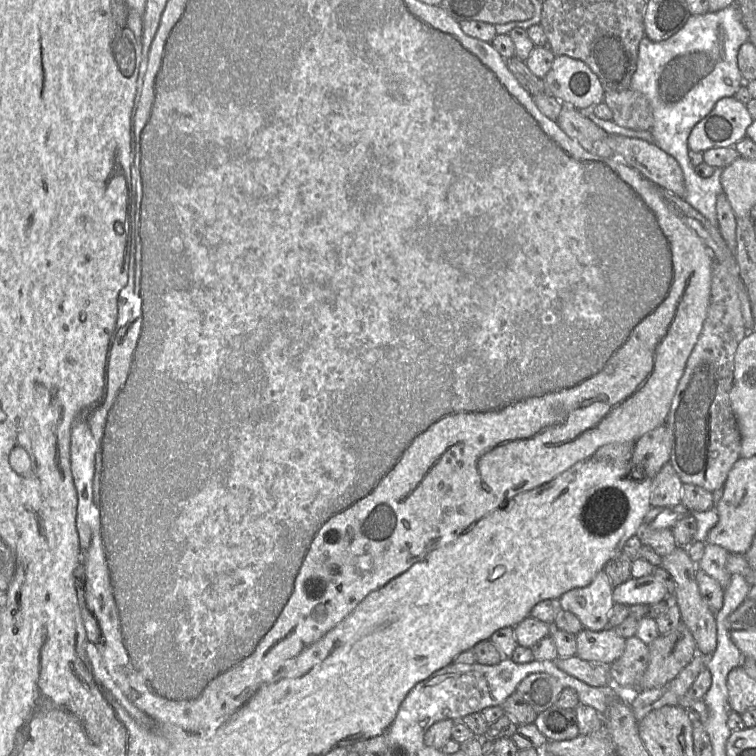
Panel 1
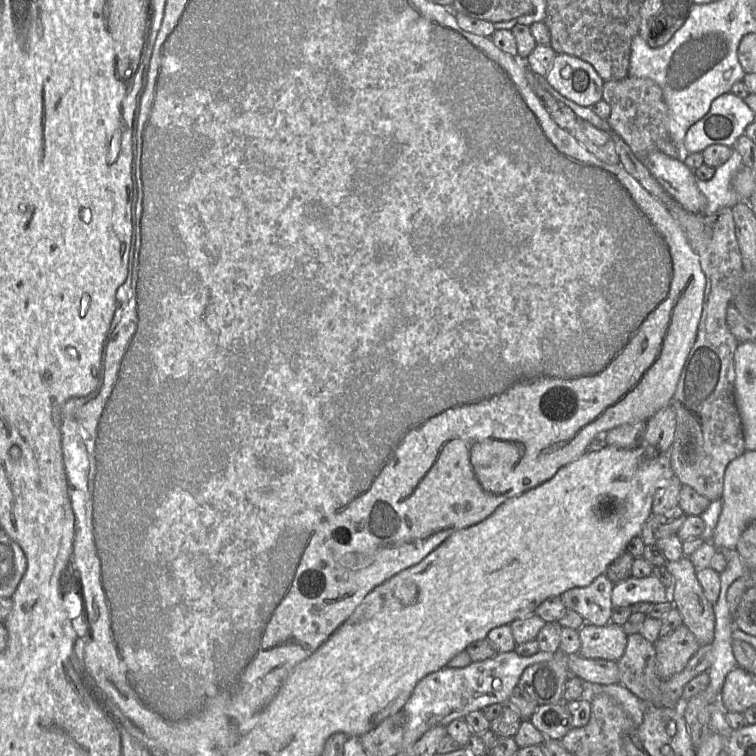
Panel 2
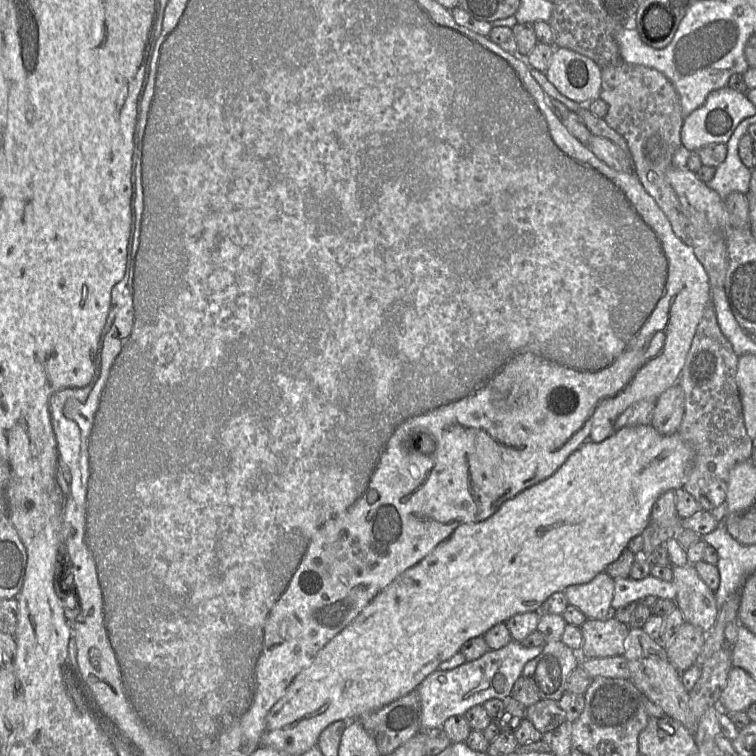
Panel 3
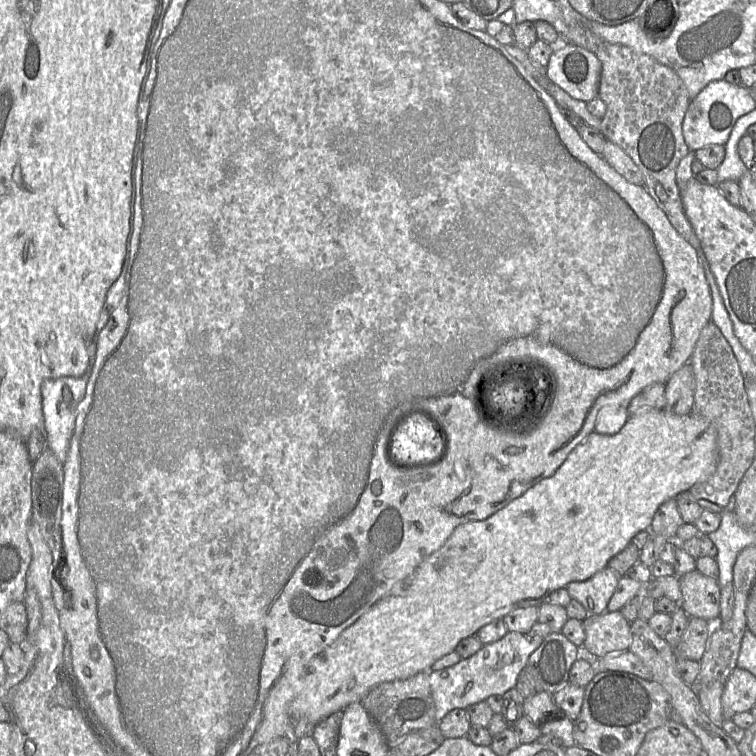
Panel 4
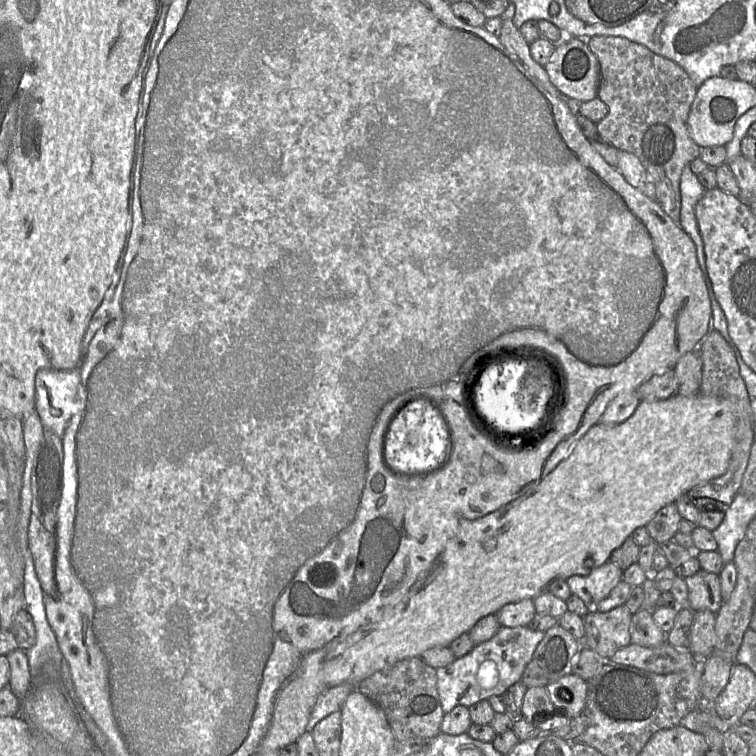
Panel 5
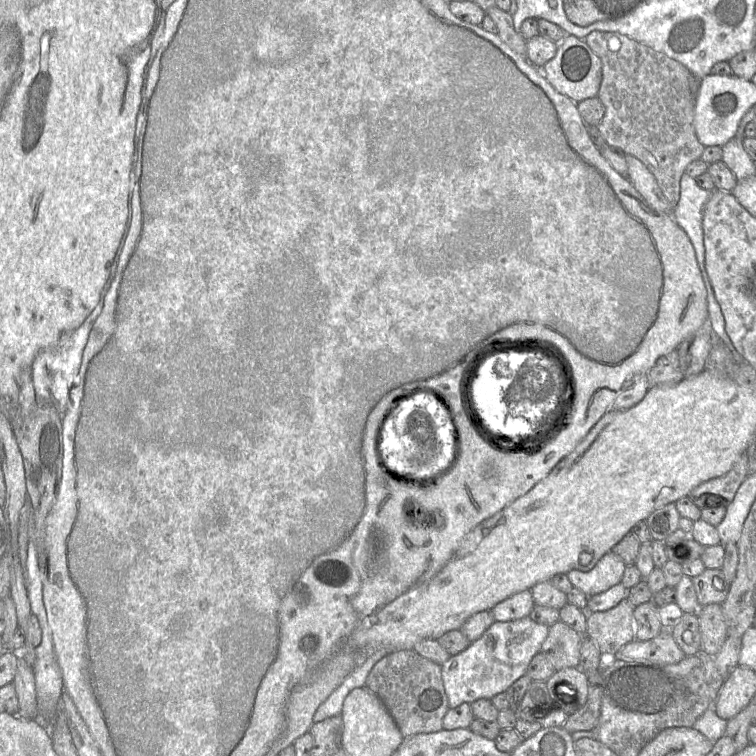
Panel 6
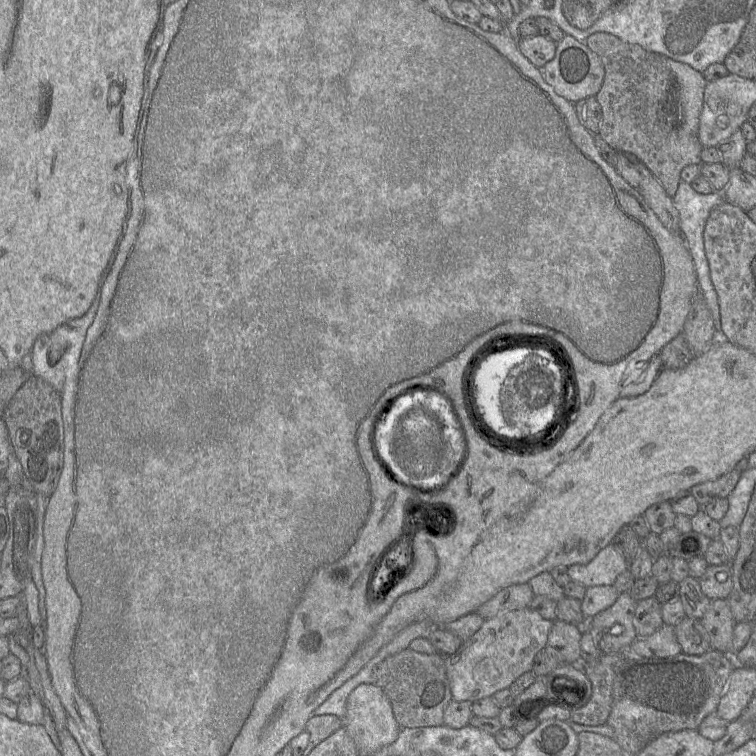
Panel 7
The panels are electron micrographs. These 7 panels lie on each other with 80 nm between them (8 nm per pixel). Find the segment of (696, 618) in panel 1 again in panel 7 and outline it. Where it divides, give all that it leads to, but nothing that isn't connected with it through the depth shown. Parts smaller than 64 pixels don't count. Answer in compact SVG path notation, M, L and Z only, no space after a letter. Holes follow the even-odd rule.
M731 563L708 565L698 582L701 591L710 600L727 599L733 587Z

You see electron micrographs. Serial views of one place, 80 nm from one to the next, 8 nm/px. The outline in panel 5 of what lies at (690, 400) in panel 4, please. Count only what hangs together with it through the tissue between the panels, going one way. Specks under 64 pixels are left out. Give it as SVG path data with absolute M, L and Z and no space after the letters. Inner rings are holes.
M698 350L684 354L674 367L677 378L677 395L693 396L699 393L702 380L702 359Z

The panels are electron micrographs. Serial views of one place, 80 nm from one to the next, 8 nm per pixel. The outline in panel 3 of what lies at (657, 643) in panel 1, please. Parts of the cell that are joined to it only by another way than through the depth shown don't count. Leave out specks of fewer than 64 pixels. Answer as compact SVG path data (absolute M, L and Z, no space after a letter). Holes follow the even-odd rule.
M685 622L674 640L664 644L668 660L680 673L696 663L706 635L701 628Z

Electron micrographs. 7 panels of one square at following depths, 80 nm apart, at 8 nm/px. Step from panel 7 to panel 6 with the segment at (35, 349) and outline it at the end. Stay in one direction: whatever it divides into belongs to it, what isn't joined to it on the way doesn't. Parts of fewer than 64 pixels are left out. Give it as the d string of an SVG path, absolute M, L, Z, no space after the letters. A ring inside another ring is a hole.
M100 300L81 326L73 332L62 336L56 346L41 350L35 357L31 369L37 405L52 404L60 415L68 408L71 402L71 391L76 384L77 374L80 380L80 364L84 348L102 304L103 302Z

